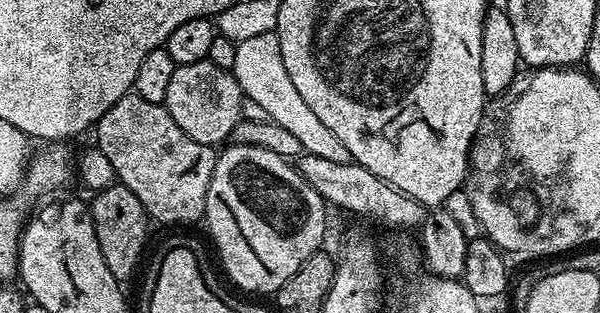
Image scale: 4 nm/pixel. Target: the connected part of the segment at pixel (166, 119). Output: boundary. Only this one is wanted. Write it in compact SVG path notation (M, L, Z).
M128 93L98 119L97 131L96 147L112 163L117 182L136 193L151 220L194 223L205 216L215 148L192 141L192 137L172 121L163 104L144 101L144 97Z

